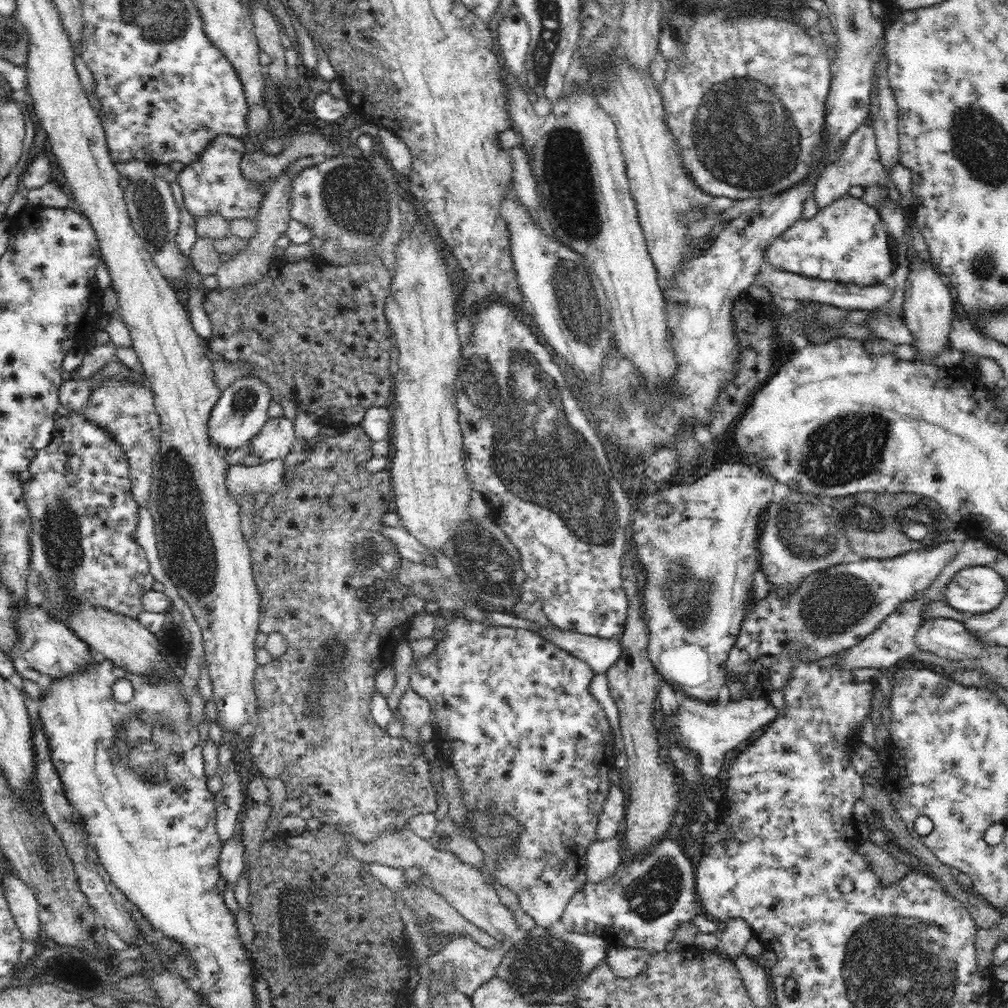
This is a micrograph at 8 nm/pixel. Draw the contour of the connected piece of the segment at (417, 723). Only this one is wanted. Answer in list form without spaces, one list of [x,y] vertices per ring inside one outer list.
[[[409,687],[401,696],[398,708],[404,724],[403,736],[409,742],[413,742],[419,738],[418,729],[430,721],[431,706],[425,698]]]

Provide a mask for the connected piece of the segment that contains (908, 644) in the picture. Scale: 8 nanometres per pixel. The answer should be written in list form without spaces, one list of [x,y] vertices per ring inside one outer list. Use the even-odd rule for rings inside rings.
[[[922,597],[902,602],[902,605],[893,614],[890,614],[873,634],[864,638],[858,645],[852,646],[852,649],[842,653],[842,657],[837,660],[838,669],[844,669],[844,671],[854,671],[856,668],[885,670],[896,664],[898,660],[911,657],[918,650],[914,643],[914,636],[924,621],[922,610],[925,605],[926,600]]]

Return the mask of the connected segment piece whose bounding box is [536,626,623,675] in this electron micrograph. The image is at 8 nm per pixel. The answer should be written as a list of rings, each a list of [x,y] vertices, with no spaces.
[[[536,626],[536,633],[548,642],[568,650],[569,654],[584,659],[592,667],[594,675],[606,674],[623,652],[620,638],[601,638],[542,626]]]

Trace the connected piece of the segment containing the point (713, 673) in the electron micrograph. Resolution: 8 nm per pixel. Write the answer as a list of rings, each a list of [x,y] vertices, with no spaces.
[[[740,458],[736,459],[734,463],[722,464],[720,468],[711,470],[708,476],[698,478],[694,484],[676,484],[665,483],[658,489],[656,498],[652,498],[654,502],[663,500],[672,505],[672,514],[668,514],[666,518],[652,522],[652,510],[654,504],[650,498],[644,499],[644,502],[638,504],[637,510],[634,512],[630,522],[629,538],[630,547],[633,549],[634,557],[642,564],[644,574],[644,591],[643,604],[645,608],[645,619],[648,622],[649,633],[649,657],[654,665],[655,670],[660,674],[662,680],[665,681],[675,692],[682,691],[686,697],[697,698],[701,702],[716,702],[718,694],[722,690],[722,686],[727,685],[726,677],[726,660],[731,656],[731,651],[737,644],[737,639],[741,634],[741,627],[743,626],[744,616],[746,616],[746,606],[748,606],[748,594],[754,586],[754,574],[760,566],[760,554],[758,554],[758,524],[760,524],[760,514],[766,514],[768,506],[772,502],[772,487],[776,480],[771,477],[771,474],[761,472],[759,466],[746,462]]]

